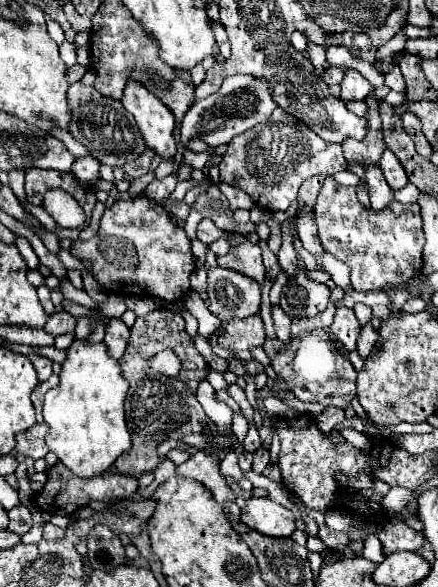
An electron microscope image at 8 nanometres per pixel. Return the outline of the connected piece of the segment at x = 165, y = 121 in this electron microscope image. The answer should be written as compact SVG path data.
M129 80L121 98L125 110L133 114L145 142L165 160L175 158L177 144L173 138L175 118L167 106L163 106L141 82Z

